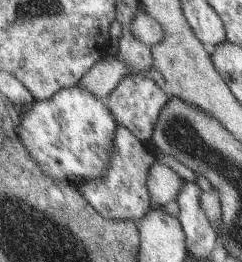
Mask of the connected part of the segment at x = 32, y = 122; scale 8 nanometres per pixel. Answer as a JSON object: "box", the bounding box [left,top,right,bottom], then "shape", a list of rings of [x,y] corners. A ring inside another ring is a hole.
{"box":[16,87,120,189],"shape":[[[71,87],[52,99],[37,101],[20,119],[16,132],[21,143],[47,175],[75,184],[79,189],[79,183],[98,181],[110,171],[120,126],[107,102],[83,87]]]}

